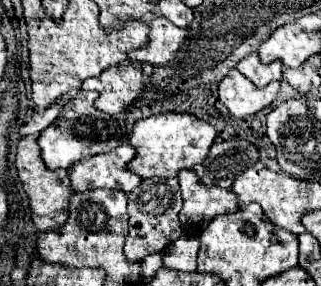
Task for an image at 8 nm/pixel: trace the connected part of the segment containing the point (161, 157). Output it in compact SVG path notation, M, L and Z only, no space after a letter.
M164 112L142 118L136 122L130 136L130 144L136 148L136 156L128 164L128 170L142 178L152 176L174 178L178 170L192 168L198 162L204 162L214 140L216 140L216 128L188 112Z

